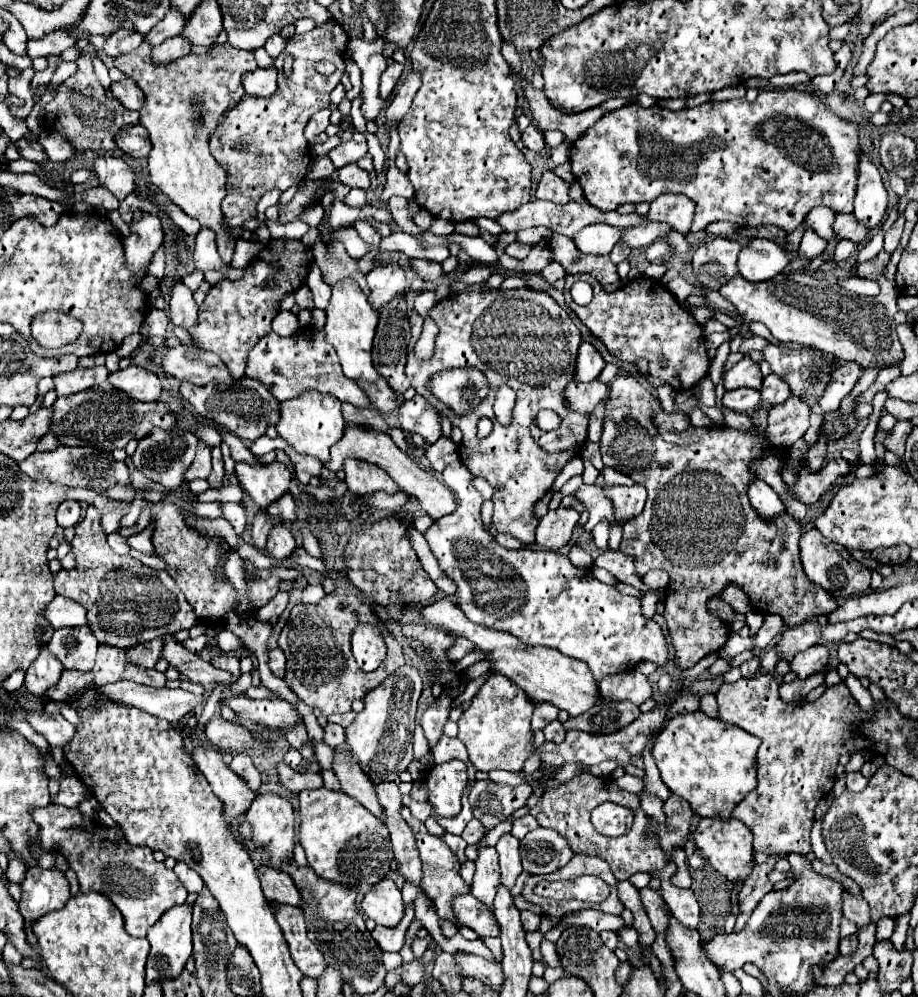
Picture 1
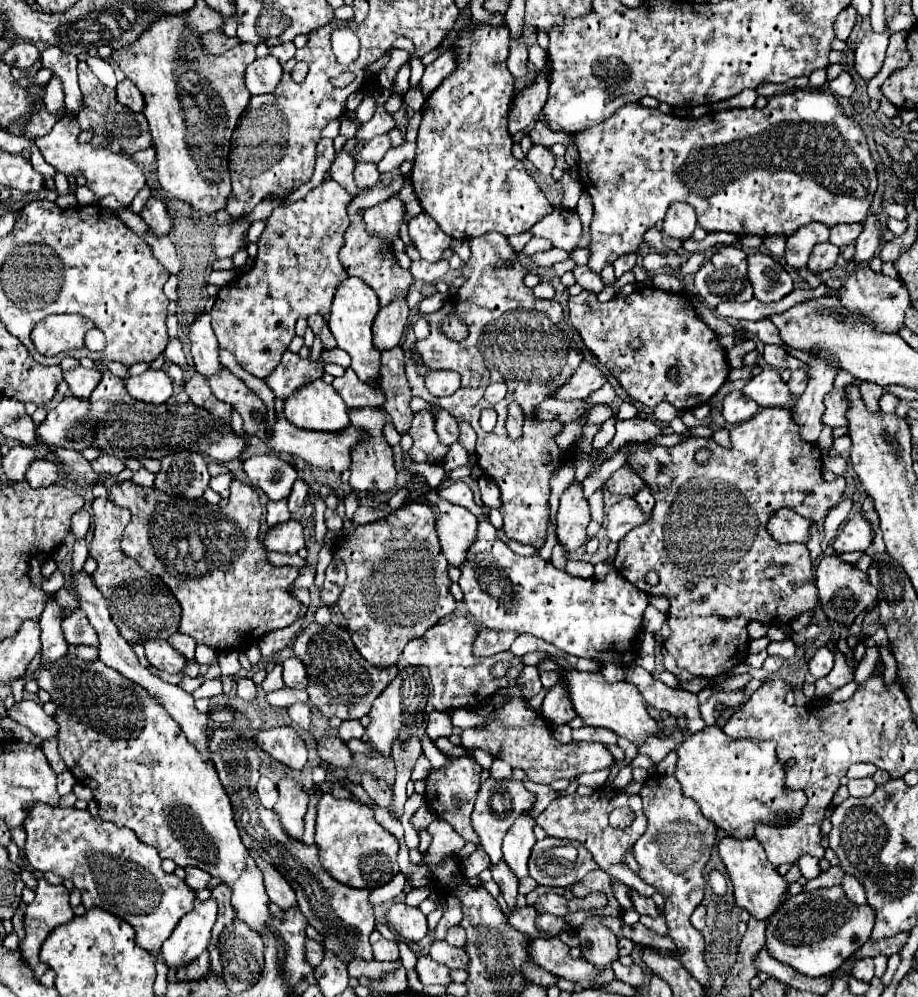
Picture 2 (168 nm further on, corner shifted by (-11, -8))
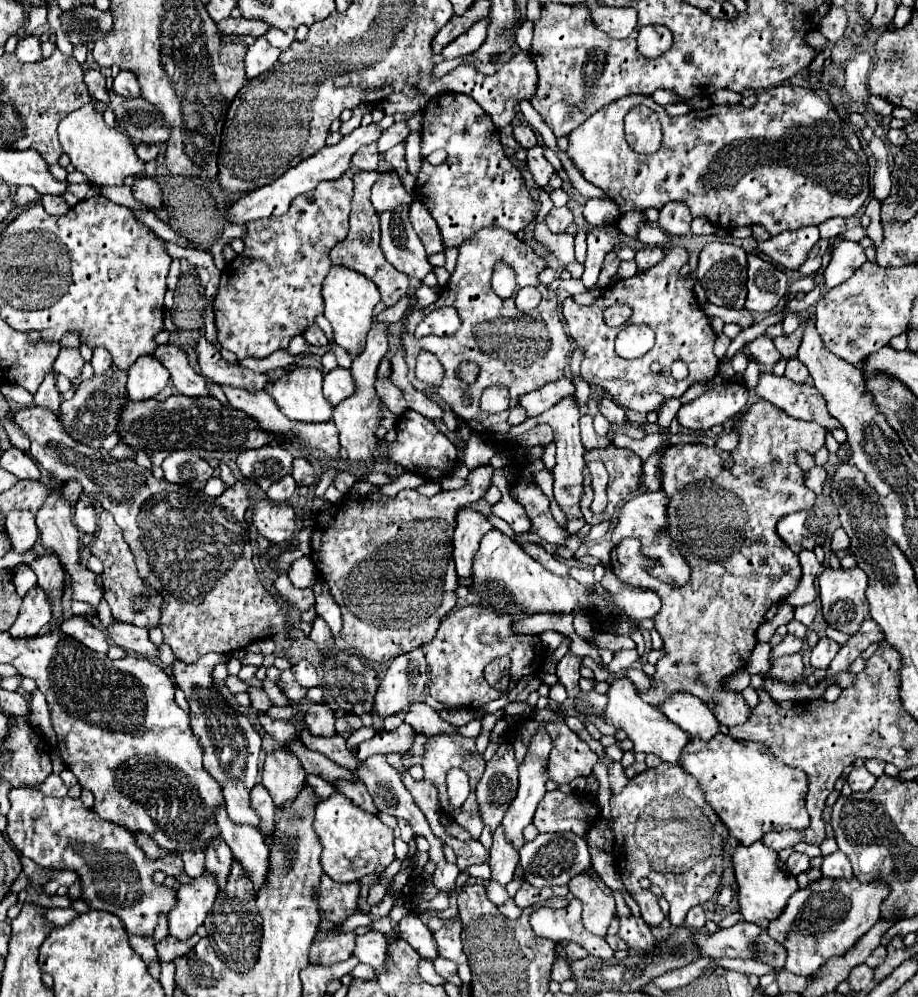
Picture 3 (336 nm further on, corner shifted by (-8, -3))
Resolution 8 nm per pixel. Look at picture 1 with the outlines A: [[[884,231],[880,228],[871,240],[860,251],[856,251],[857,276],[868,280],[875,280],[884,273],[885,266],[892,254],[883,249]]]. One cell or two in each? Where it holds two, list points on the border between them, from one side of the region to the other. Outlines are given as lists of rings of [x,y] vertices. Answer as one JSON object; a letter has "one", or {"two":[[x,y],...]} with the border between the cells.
{"A":{"two":[[883,250],[881,249],[873,257],[860,262],[856,266]]}}

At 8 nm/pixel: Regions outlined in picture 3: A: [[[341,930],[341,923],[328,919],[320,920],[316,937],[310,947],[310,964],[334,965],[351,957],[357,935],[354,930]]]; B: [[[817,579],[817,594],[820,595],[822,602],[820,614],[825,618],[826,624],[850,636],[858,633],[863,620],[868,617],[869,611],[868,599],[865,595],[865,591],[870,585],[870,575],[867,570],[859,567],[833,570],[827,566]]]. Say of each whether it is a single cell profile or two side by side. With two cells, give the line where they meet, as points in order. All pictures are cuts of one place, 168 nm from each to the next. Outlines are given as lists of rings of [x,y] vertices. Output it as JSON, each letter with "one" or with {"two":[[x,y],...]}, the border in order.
{"A":"one","B":"one"}

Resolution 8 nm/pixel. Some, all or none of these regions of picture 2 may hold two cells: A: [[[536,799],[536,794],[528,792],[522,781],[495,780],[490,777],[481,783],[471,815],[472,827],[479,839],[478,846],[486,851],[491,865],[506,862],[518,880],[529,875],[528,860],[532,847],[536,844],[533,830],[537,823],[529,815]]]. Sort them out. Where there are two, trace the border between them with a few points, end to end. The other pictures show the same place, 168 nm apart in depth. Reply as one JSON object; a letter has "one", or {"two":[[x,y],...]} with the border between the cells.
{"A":{"two":[[528,813],[525,812],[520,815],[503,836],[501,842],[503,860]]}}

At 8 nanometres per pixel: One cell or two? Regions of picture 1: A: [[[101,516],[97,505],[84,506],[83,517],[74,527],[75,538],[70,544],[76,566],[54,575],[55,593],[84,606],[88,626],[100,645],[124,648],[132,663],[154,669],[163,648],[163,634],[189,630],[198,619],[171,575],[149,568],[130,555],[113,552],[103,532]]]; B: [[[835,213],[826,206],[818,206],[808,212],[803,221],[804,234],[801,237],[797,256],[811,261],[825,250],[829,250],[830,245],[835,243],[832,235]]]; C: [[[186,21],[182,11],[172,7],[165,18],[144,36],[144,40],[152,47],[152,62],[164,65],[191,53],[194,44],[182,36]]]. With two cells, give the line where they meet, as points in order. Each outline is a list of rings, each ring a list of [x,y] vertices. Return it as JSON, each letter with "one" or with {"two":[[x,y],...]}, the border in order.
{"A":{"two":[[160,637],[143,643],[137,643],[126,649]]},"B":{"two":[[804,229],[812,229],[825,238],[829,245]]},"C":{"two":[[181,35],[176,34],[167,37],[159,45],[152,47]]}}

